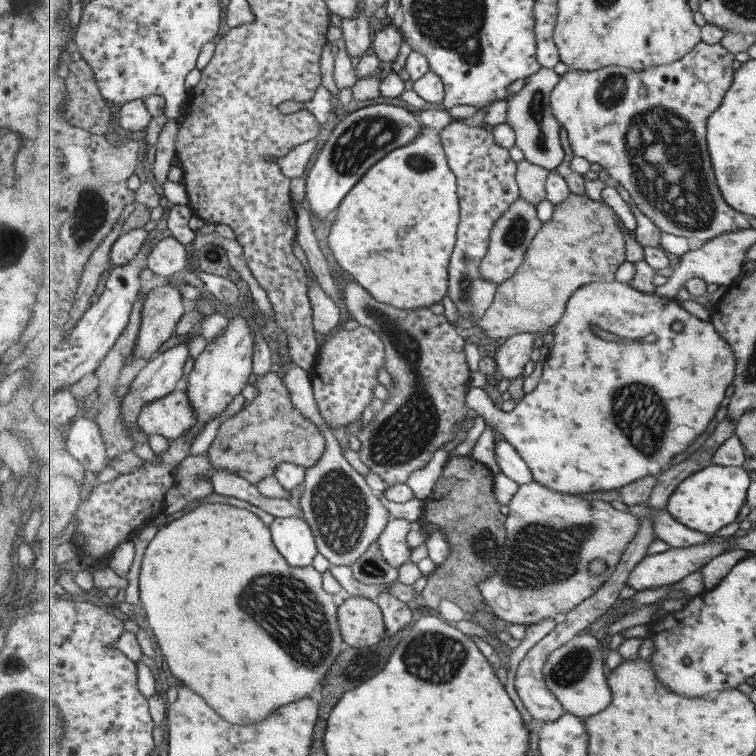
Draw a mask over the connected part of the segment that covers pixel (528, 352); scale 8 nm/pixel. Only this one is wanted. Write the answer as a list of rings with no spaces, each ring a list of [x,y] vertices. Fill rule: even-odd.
[[[518,334],[507,339],[496,350],[496,363],[503,378],[510,383],[526,376],[525,366],[533,356],[536,334]]]

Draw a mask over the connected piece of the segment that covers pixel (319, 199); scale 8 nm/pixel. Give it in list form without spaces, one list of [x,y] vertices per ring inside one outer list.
[[[374,104],[349,113],[336,124],[306,178],[305,205],[318,219],[333,219],[347,195],[390,152],[409,146],[423,132],[415,113],[393,104]]]

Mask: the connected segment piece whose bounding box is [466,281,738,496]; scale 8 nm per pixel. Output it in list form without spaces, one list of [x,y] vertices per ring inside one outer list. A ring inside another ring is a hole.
[[[592,282],[582,286],[569,298],[565,316],[561,322],[556,324],[552,330],[552,342],[548,347],[548,355],[542,363],[541,378],[536,388],[523,397],[523,400],[516,404],[513,410],[503,412],[494,396],[489,396],[486,389],[479,387],[470,387],[467,395],[467,406],[484,418],[486,426],[492,424],[497,434],[504,438],[509,444],[515,447],[515,450],[523,457],[523,460],[529,464],[533,472],[534,480],[543,484],[555,492],[561,494],[570,494],[579,496],[579,494],[591,494],[591,492],[603,492],[603,490],[620,490],[628,484],[649,476],[659,476],[671,464],[671,458],[677,454],[683,454],[713,422],[717,416],[723,400],[727,398],[727,387],[734,383],[738,375],[738,356],[733,346],[727,342],[726,338],[715,328],[710,321],[703,321],[687,312],[674,299],[665,298],[655,294],[647,294],[634,290],[628,283],[615,282]],[[681,322],[683,328],[679,332],[673,330],[673,323]],[[593,327],[600,328],[610,332],[619,338],[619,340],[605,340],[593,334]],[[649,334],[655,334],[659,340],[655,344],[647,344],[645,338]]]

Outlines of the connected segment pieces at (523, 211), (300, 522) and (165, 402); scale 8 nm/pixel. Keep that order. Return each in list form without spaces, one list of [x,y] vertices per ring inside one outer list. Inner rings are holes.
[[[520,197],[517,202],[511,204],[509,210],[499,219],[498,224],[495,224],[495,228],[491,232],[490,250],[482,264],[482,274],[485,280],[491,280],[497,285],[503,284],[526,262],[526,255],[530,253],[531,243],[543,226],[537,216],[536,207],[529,200]]]
[[[304,516],[276,518],[270,525],[275,546],[289,564],[303,568],[313,564],[317,556],[317,541],[311,525]]]
[[[175,390],[143,407],[139,414],[139,426],[147,435],[159,434],[169,440],[177,440],[191,432],[197,424],[195,408],[187,390]]]

